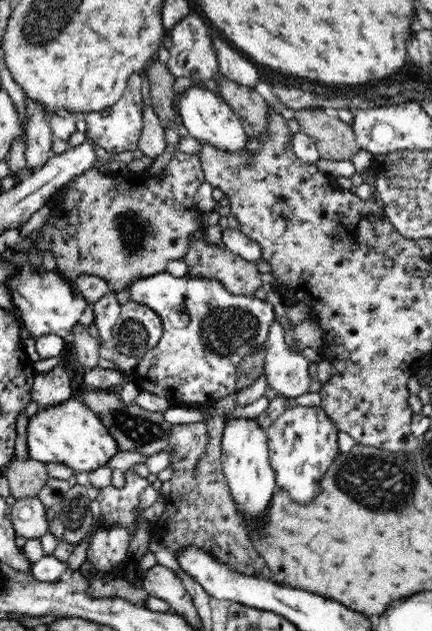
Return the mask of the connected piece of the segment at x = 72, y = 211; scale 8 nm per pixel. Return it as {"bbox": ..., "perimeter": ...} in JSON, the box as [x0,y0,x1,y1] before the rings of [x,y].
{"bbox":[16,151,263,296],"perimeter":[[[181,151],[175,152],[158,178],[149,171],[135,173],[122,170],[114,175],[104,175],[94,166],[72,178],[63,189],[64,216],[50,217],[41,229],[33,231],[25,238],[20,238],[16,248],[29,253],[33,244],[36,244],[41,252],[49,250],[53,254],[56,270],[64,278],[75,281],[80,274],[99,276],[110,284],[111,290],[122,294],[131,282],[165,272],[167,262],[171,260],[182,260],[186,263],[187,274],[191,277],[221,281],[225,289],[235,296],[253,295],[253,292],[263,284],[262,273],[257,270],[255,262],[245,260],[222,243],[209,245],[203,238],[205,229],[200,221],[202,212],[194,202],[194,194],[203,182],[205,182],[205,173],[199,156]]]}

